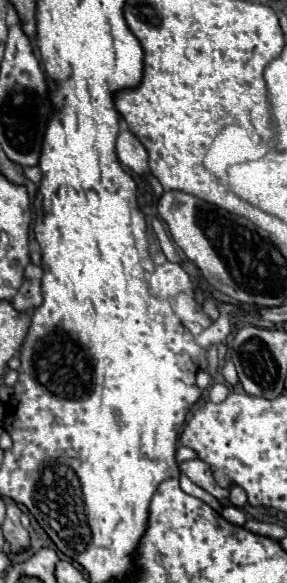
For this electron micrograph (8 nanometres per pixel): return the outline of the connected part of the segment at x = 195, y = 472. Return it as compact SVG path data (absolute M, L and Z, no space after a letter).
M200 458L182 462L182 464L180 464L180 470L182 470L194 484L198 484L198 486L204 488L206 492L210 492L214 498L218 498L218 500L228 498L228 492L230 492L230 490L224 490L224 488L220 488L220 486L214 482L214 478L212 478L212 474L210 474L210 470L208 470L208 464L202 462Z

